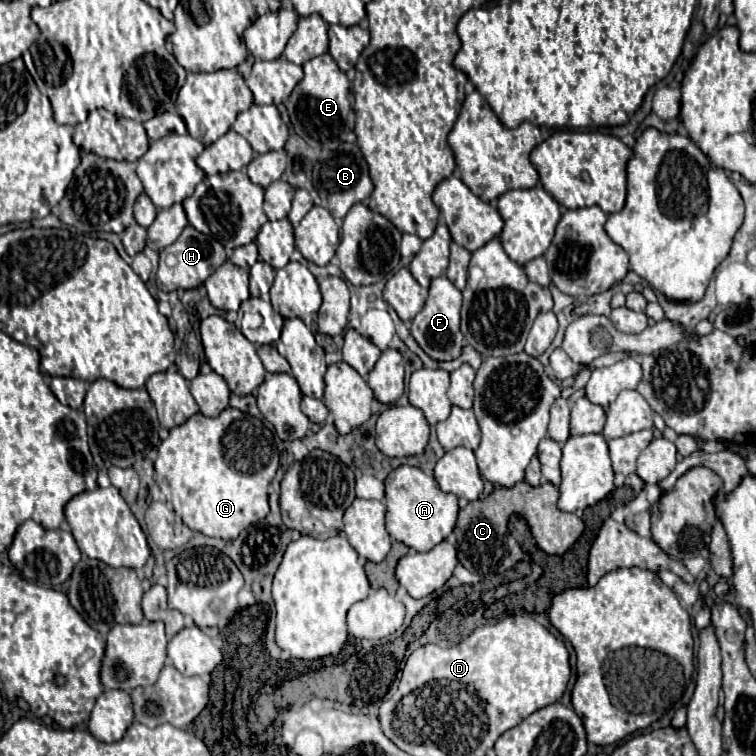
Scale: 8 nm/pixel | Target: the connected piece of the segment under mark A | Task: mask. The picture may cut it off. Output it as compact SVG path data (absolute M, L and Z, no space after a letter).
M400 466L386 478L386 530L388 534L416 552L428 552L452 534L458 516L458 498L440 490L432 476L426 476L420 468Z

